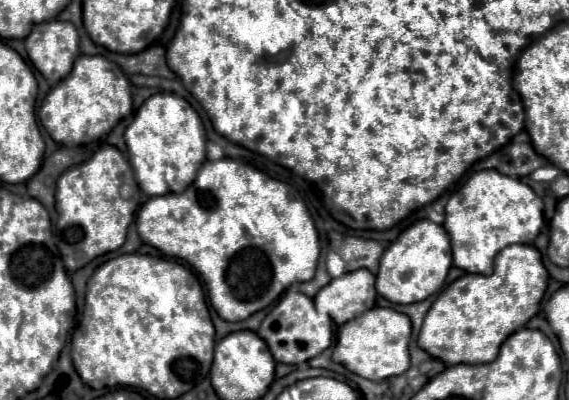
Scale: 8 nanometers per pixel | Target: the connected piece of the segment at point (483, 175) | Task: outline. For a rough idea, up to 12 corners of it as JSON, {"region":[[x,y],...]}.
{"region":[[480,170],[452,194],[453,265],[490,274],[508,244],[532,244],[544,202]]}

